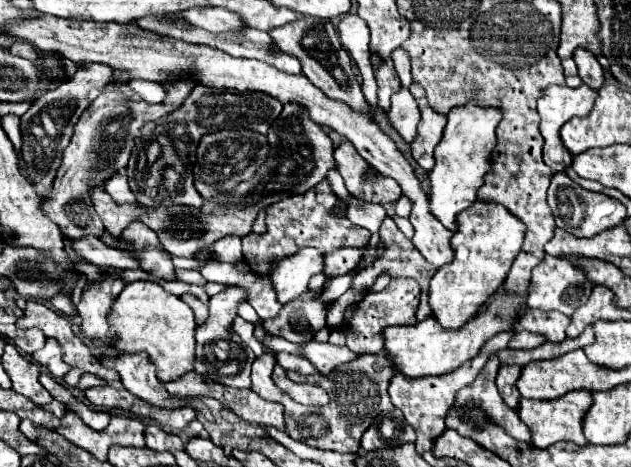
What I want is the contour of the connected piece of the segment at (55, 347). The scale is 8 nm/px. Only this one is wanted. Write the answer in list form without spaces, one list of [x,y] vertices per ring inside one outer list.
[[[49,338],[43,352],[37,350],[35,354],[31,354],[31,360],[39,366],[43,366],[51,376],[55,376],[57,380],[61,380],[69,370],[71,366],[65,364],[63,360],[63,350],[61,350],[61,344],[57,344],[57,340]]]

